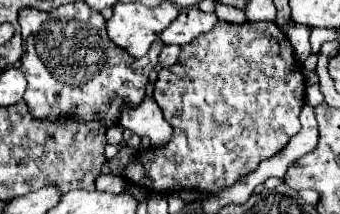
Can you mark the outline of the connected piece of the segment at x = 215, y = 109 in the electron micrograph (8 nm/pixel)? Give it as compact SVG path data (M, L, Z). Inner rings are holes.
M216 22L210 32L194 38L190 44L180 46L180 50L182 52L178 62L174 66L162 68L154 84L154 100L164 110L166 122L172 126L172 138L164 146L138 150L134 160L130 160L122 172L126 182L146 188L148 194L168 196L182 190L200 194L218 192L218 188L234 184L252 172L262 160L280 152L288 140L300 132L298 114L306 104L304 80L300 66L294 60L294 48L290 40L276 24Z

